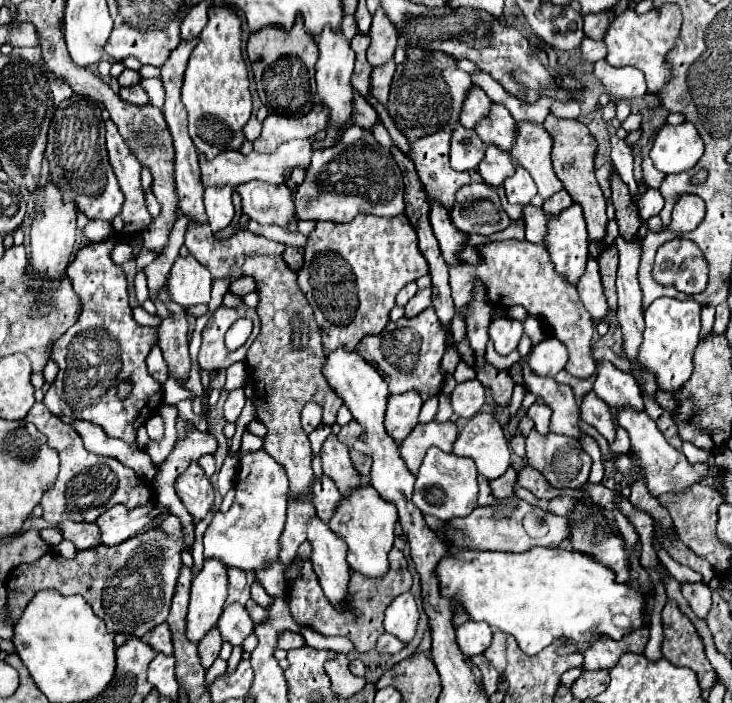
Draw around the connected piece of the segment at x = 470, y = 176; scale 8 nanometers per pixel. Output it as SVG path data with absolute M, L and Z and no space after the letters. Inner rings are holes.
M439 131L439 133L433 133L433 135L427 135L427 137L421 137L419 141L413 141L411 143L411 149L407 153L407 157L411 157L413 165L415 165L415 171L423 183L423 189L427 193L427 201L439 201L443 207L451 209L451 205L455 205L455 193L463 187L463 185L469 185L469 183L483 183L483 179L479 177L477 171L463 171L463 173L457 173L449 167L449 139L451 139L451 133L449 131Z

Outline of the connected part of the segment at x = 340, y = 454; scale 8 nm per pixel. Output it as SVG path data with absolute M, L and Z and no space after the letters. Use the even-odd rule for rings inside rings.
M329 435L321 449L321 461L323 461L323 473L331 477L337 485L337 489L347 495L361 487L361 475L353 467L349 459L349 449L341 441L337 441L335 435Z

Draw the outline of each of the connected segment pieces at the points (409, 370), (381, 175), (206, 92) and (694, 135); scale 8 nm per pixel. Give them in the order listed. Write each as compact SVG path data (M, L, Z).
M427 307L413 319L399 319L397 323L389 321L379 335L363 337L357 345L357 353L373 365L389 385L391 395L401 395L409 389L417 389L423 399L437 395L443 383L439 361L445 353L445 329L439 325L435 309Z
M349 127L339 145L313 151L311 165L303 183L293 191L299 219L311 221L351 221L355 215L403 215L403 179L391 151L381 147L375 137L359 127Z
M211 7L209 21L201 31L201 43L193 49L181 89L189 113L189 135L197 151L215 157L227 149L239 149L245 141L243 127L251 117L251 93L247 65L241 55L241 19L225 7Z
M687 121L681 125L663 125L649 153L653 165L665 175L689 171L691 167L695 167L701 155L703 139L699 137L697 129Z

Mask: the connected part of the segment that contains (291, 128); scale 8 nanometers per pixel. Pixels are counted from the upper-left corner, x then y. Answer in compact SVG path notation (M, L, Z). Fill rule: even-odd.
M317 103L307 115L299 119L281 117L277 113L271 113L263 121L263 133L253 143L255 151L259 153L273 153L279 145L287 143L289 139L311 139L319 129L327 127L327 109Z

